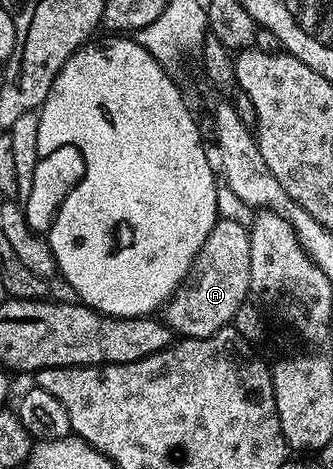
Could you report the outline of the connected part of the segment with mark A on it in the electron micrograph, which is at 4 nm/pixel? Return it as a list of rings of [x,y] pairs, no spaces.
[[[217,220],[194,259],[192,270],[163,306],[162,320],[173,334],[181,338],[209,337],[233,324],[236,313],[249,300],[252,287],[249,232],[249,226],[242,223]]]

